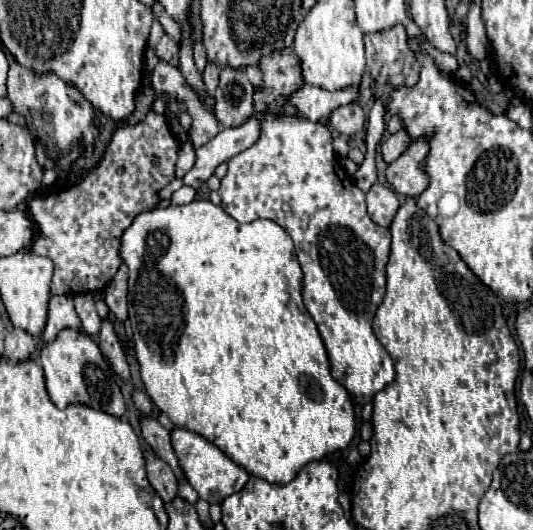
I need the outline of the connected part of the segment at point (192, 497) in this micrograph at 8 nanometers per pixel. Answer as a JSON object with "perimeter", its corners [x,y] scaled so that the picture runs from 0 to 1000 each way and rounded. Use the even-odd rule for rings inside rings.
{"perimeter":[[[345,902],[345,906],[338,906],[334,936],[338,936],[338,940],[345,940],[345,943],[353,943],[356,951],[368,951],[368,943],[371,943],[371,928],[353,913],[353,906],[349,906],[349,902]]]}

